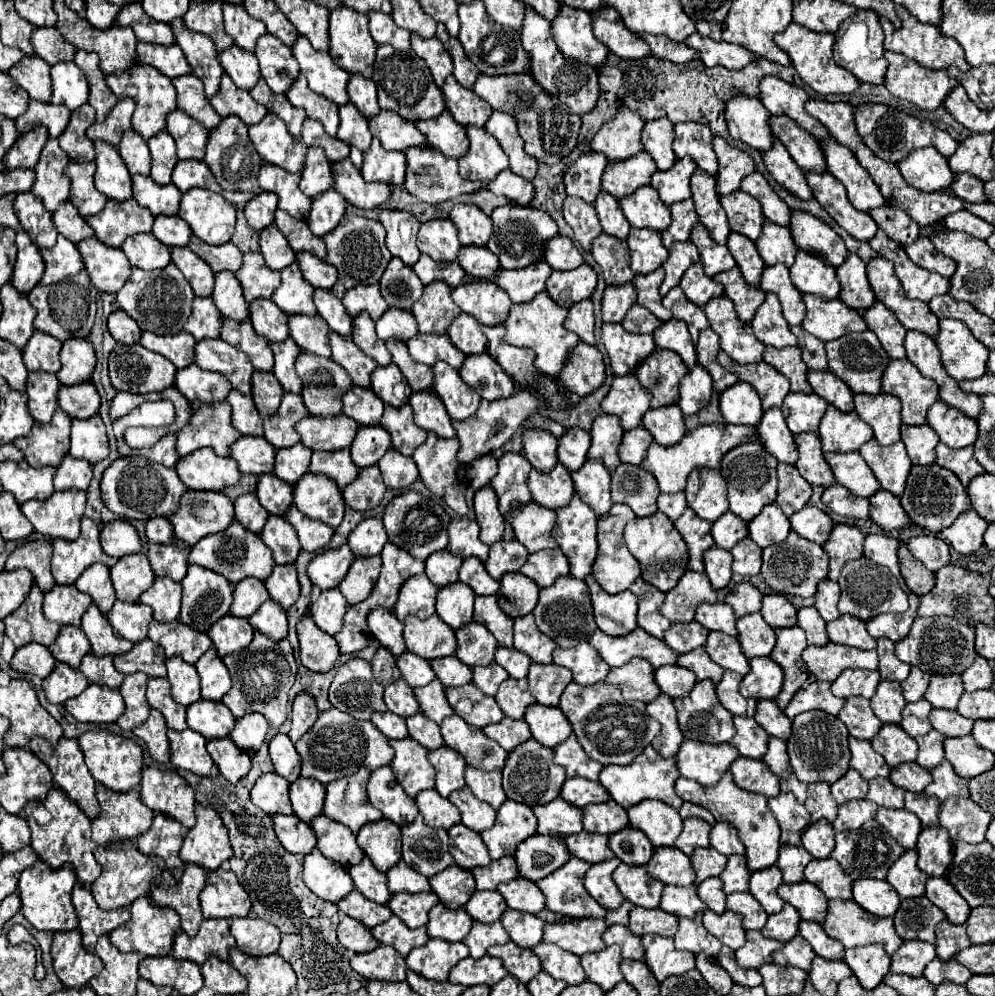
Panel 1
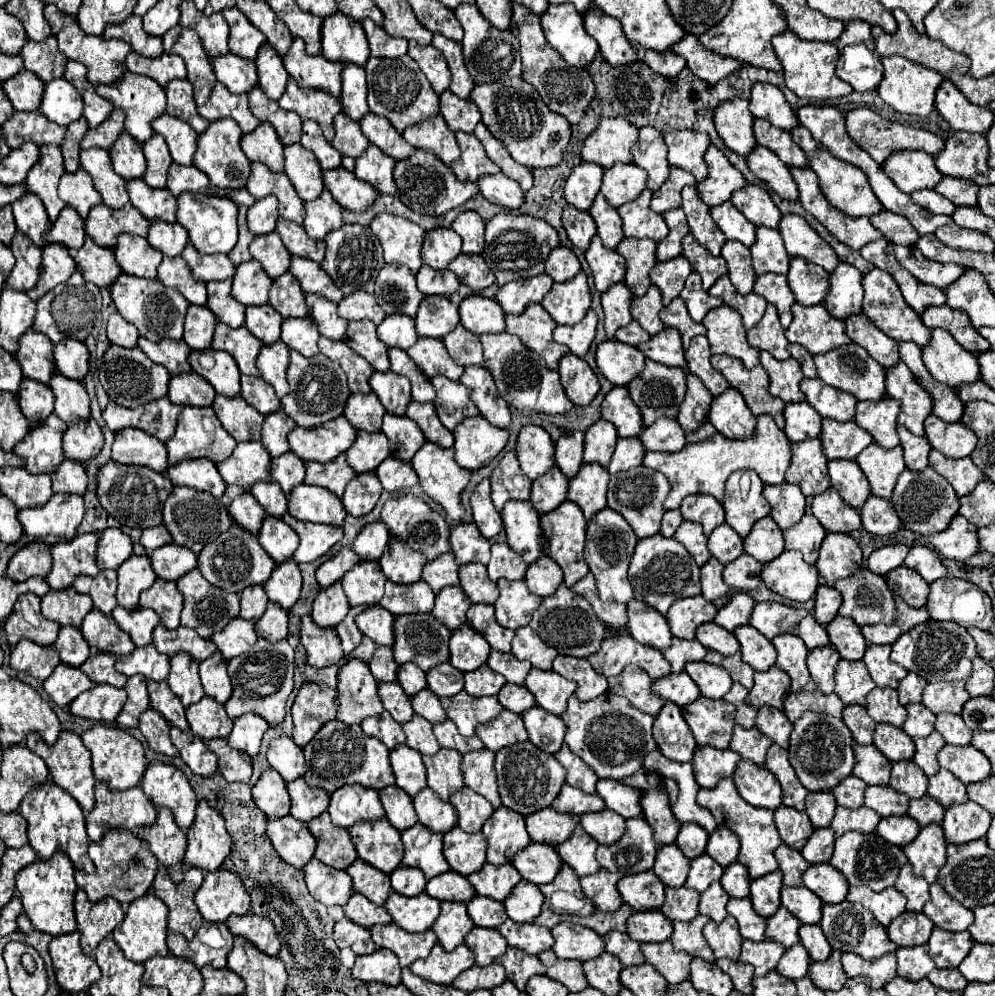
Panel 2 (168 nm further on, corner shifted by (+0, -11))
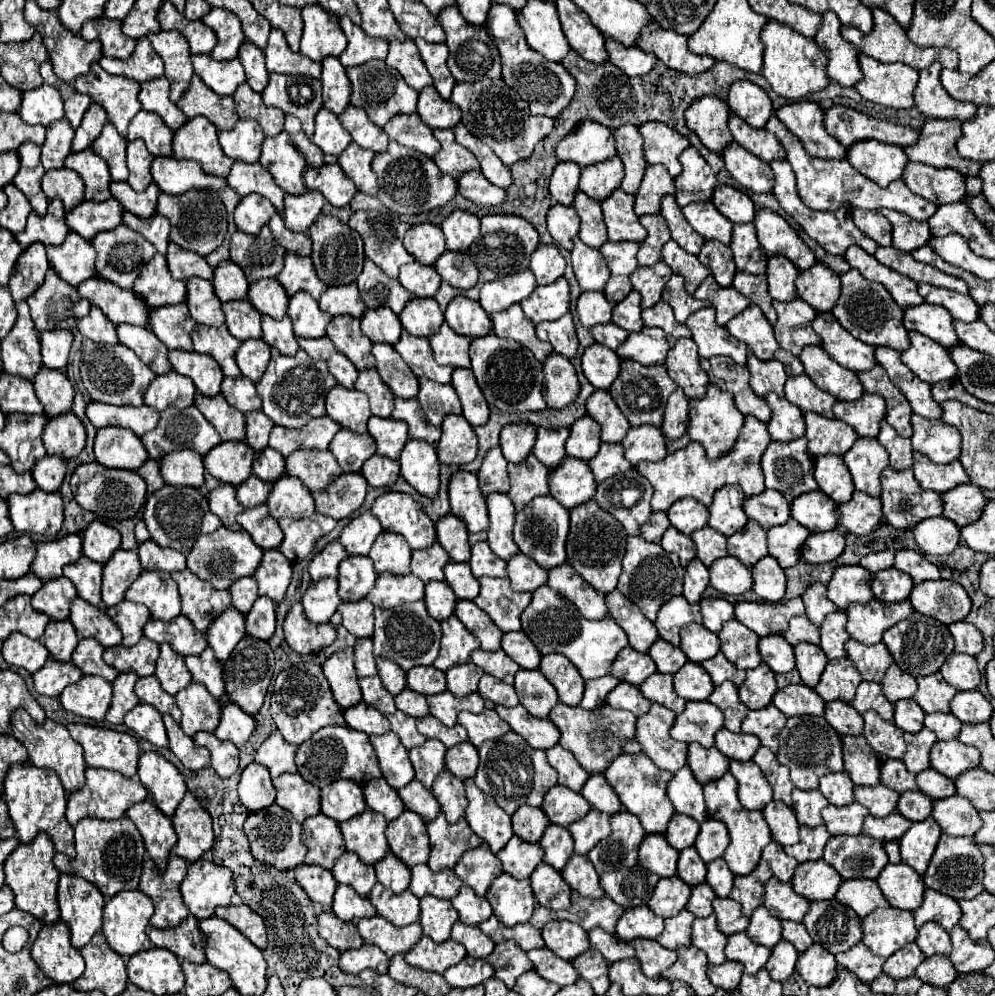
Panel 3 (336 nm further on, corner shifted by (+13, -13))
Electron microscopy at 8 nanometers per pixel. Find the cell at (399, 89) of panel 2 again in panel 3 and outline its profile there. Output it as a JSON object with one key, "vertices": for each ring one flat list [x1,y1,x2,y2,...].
{"vertices":[[370,60,362,66,354,66,354,68,346,68,346,74,350,78,352,84,352,94,350,94,350,102,356,108,364,108,368,118,376,124,376,126,384,126,394,114,410,114,416,112,416,102,418,102,418,92,414,92,410,86,406,86,406,82,402,80,402,76,392,70,390,66,386,66,384,60]]}

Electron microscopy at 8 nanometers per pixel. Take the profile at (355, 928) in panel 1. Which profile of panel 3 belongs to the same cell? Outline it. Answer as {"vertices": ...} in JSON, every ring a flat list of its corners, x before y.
{"vertices":[[334,912,318,914,318,934,336,950,354,950,364,944,354,922,340,920]]}

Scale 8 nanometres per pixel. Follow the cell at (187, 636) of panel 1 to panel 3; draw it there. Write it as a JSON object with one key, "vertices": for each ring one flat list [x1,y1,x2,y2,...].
{"vertices":[[182,614,170,622,150,618,148,624,144,626,144,636,158,644,162,642,172,644,172,648,182,656,200,654,208,646,206,636,200,630,196,630,194,624]]}

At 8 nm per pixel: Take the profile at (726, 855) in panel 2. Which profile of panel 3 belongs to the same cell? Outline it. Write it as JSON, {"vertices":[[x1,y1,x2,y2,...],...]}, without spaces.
{"vertices":[[708,818,704,824,700,824,700,834,696,838,694,848,698,850,700,858,708,864,716,858,720,858,728,846,728,828,724,822,718,822,714,818]]}

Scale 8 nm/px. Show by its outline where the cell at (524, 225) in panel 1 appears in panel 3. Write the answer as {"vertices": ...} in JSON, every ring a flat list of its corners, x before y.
{"vertices":[[494,214,494,216,484,216,482,218,482,232,480,236,472,242,468,254,472,256,480,276,490,282,502,276,510,276,516,272,522,272,528,268,530,254,538,248,540,238,538,232,530,222,526,222,520,216,510,216,510,214]]}

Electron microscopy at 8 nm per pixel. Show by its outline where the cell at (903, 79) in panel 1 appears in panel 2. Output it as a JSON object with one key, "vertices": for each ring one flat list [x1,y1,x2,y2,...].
{"vertices":[[887,56,881,60,885,74,877,88,877,94,885,104,895,108,897,112,915,114,915,116,929,116,935,110,935,92,939,84,943,82,943,74,935,70,927,70,925,66,919,66,903,56]]}

